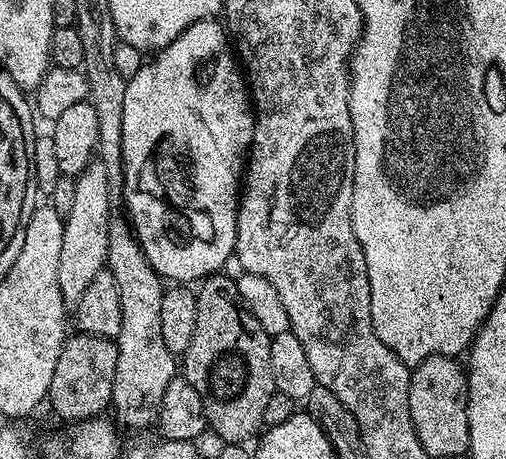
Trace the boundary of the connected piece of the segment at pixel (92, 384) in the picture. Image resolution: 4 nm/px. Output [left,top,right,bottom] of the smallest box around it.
[48,331,118,423]

